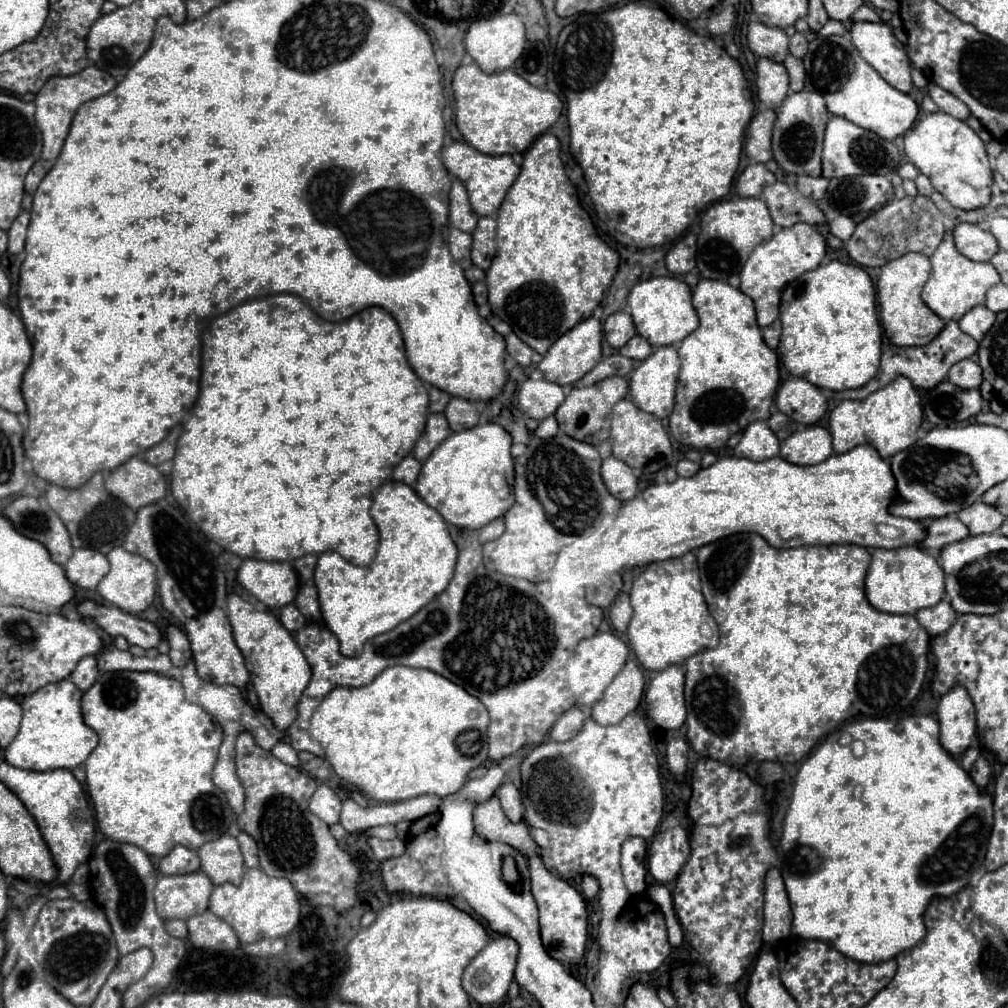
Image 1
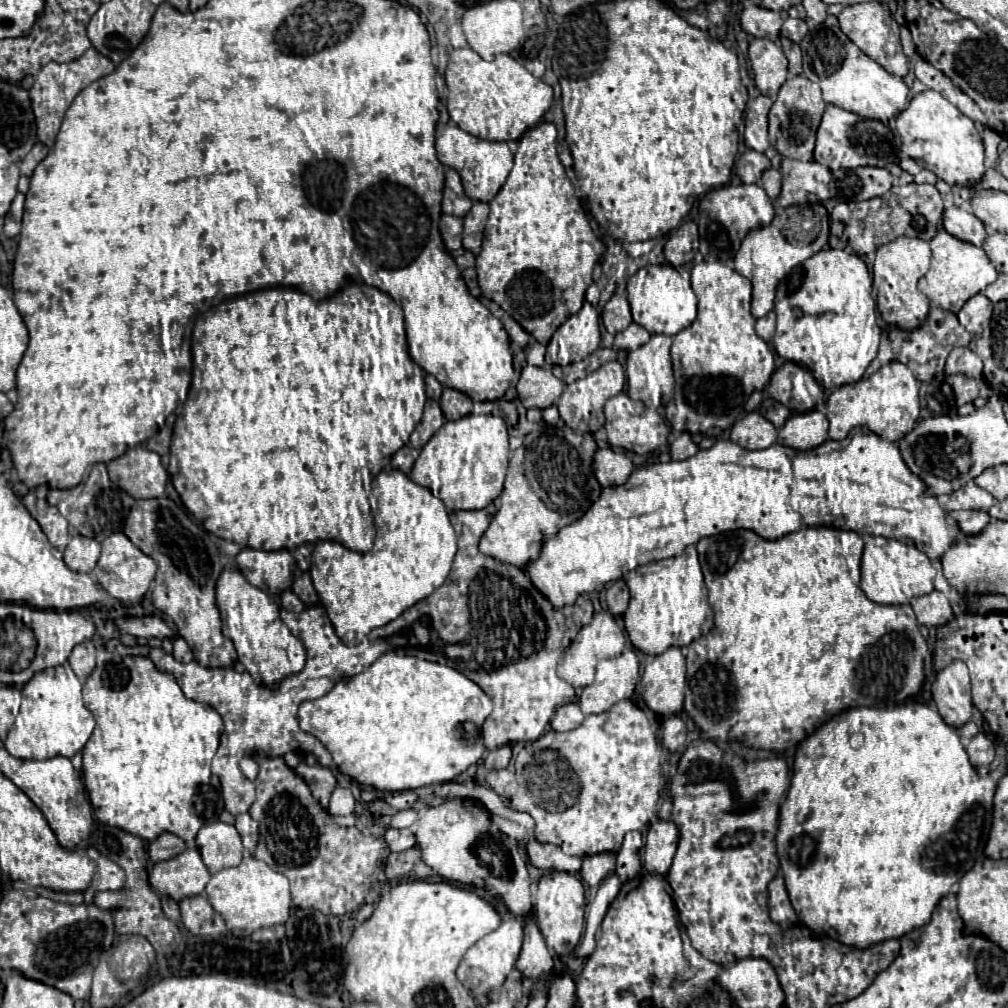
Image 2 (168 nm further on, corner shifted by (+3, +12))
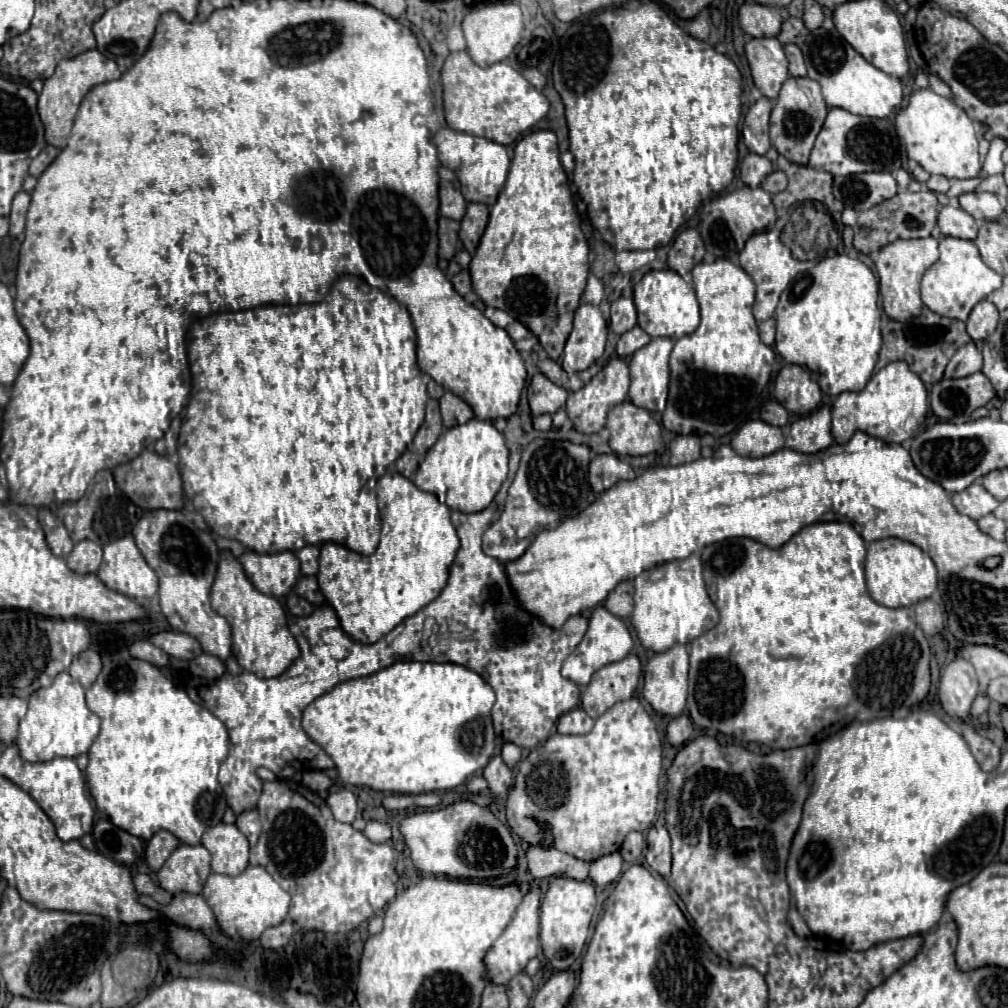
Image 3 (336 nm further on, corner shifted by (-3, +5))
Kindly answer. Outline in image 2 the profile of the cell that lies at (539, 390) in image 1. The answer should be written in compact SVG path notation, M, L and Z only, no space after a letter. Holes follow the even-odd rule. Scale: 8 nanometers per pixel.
M526 365L516 383L516 393L526 409L546 409L562 395L564 383L544 367Z

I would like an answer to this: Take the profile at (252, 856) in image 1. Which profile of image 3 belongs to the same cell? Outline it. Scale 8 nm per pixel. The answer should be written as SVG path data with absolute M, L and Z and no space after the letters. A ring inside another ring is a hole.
M246 810L244 814L238 816L236 826L240 828L240 832L248 838L250 846L256 844L258 836L260 836L260 820L258 820L258 812L256 810Z

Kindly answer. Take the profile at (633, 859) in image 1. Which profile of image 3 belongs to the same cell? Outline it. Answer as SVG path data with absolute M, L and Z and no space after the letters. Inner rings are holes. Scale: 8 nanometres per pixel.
M630 832L628 838L624 838L624 846L620 846L620 854L622 854L624 862L628 862L628 864L640 862L642 850L644 850L644 836L642 836L642 832Z

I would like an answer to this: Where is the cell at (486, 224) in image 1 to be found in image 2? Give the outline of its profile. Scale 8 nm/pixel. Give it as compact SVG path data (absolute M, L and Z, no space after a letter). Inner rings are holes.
M476 201L472 205L472 209L470 209L470 213L464 217L462 243L464 243L464 249L468 253L472 253L472 255L480 253L480 245L482 245L482 239L484 239L484 227L486 227L488 213L490 213L488 203Z

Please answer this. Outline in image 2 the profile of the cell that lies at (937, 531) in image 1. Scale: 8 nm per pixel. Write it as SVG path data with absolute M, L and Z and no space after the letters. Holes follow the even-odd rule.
M954 511L952 517L956 519L962 535L980 533L986 527L986 523L990 521L990 515L986 511Z

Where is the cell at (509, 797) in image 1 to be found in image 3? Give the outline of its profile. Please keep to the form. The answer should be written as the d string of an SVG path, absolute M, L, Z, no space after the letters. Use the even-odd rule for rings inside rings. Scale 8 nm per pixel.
M492 756L488 766L484 768L484 778L492 790L492 794L500 796L500 798L506 798L508 790L512 788L514 784L514 774L512 770L504 764L502 756Z

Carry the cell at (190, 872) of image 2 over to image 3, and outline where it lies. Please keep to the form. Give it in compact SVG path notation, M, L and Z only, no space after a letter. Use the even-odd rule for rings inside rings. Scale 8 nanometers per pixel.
M180 844L158 870L158 882L170 894L200 894L210 872L210 854L202 844Z

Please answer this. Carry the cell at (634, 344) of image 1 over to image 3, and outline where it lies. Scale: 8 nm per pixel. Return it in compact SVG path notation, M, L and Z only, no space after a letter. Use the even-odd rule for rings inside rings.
M634 326L632 330L624 332L616 344L616 352L620 358L630 358L636 350L640 350L642 346L646 346L650 342L650 336L644 334L644 330L640 326Z

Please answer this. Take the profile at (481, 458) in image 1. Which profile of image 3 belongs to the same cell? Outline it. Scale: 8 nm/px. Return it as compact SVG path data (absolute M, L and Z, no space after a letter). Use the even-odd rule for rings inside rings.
M472 418L466 424L446 430L440 440L426 452L414 484L424 492L434 492L438 500L458 512L480 512L484 510L502 482L508 476L508 448L504 436L494 428L492 422Z

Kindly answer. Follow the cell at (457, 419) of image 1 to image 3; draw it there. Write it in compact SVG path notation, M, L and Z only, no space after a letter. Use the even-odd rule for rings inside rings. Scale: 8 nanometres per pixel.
M444 392L444 396L440 398L440 412L442 412L444 428L452 428L452 426L464 424L470 418L474 418L472 408L460 396L452 392Z

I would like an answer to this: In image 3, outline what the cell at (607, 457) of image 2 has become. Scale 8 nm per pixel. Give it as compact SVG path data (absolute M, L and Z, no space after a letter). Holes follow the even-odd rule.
M598 454L592 458L590 466L590 486L596 494L602 494L620 480L634 480L636 474L630 464L622 462L616 454Z

